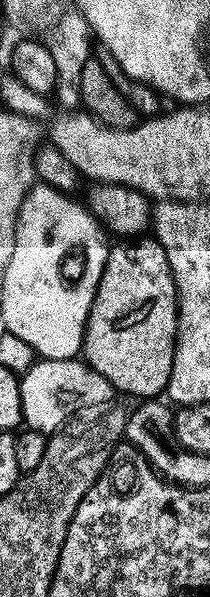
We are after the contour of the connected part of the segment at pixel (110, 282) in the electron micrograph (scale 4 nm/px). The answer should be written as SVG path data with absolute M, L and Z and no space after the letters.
M146 235L132 239L121 239L109 251L103 271L103 279L97 288L95 303L91 307L89 326L85 329L84 360L107 383L111 383L118 394L126 393L138 399L157 399L169 388L171 371L177 354L177 318L179 302L177 284L167 259L167 251L156 236Z

